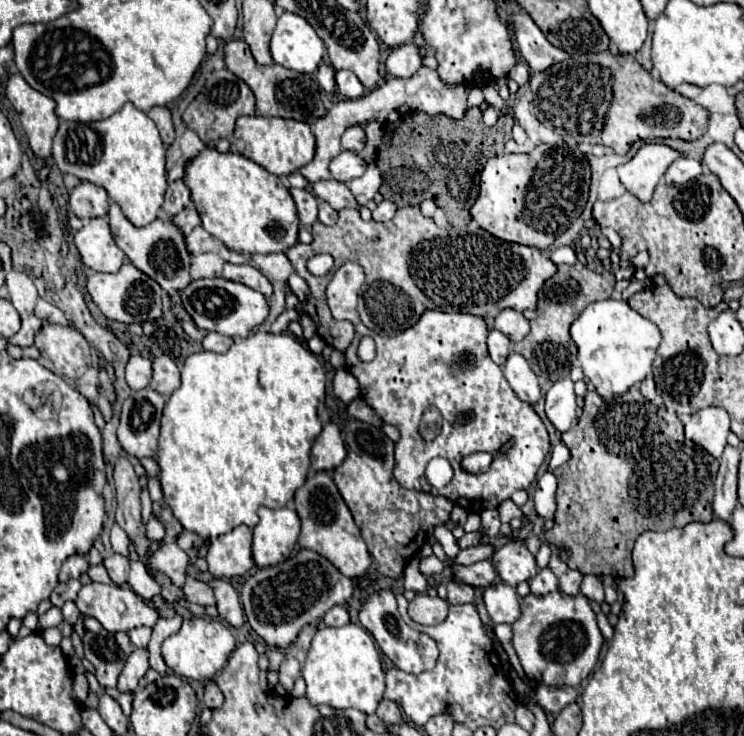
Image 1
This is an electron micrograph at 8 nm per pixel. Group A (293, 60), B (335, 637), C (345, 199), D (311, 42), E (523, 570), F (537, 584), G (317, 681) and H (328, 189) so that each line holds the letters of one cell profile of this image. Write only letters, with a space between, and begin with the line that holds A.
A D
B G
C H
E
F

